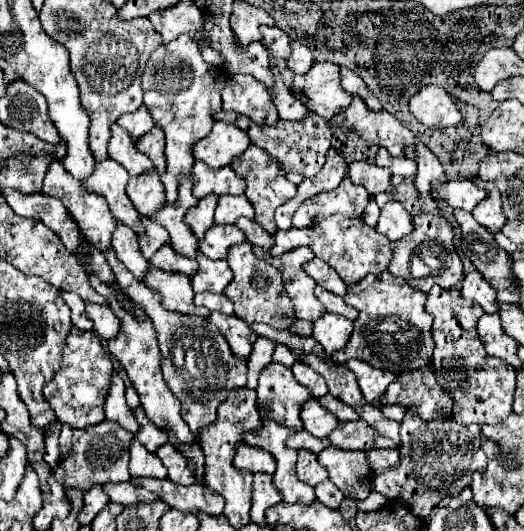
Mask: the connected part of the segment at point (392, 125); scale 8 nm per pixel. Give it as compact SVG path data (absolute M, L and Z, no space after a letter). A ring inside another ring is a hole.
M352 96L352 104L340 116L334 116L334 124L342 130L354 130L370 144L386 148L392 156L404 156L404 150L414 146L414 134L388 112L372 112L366 104Z

